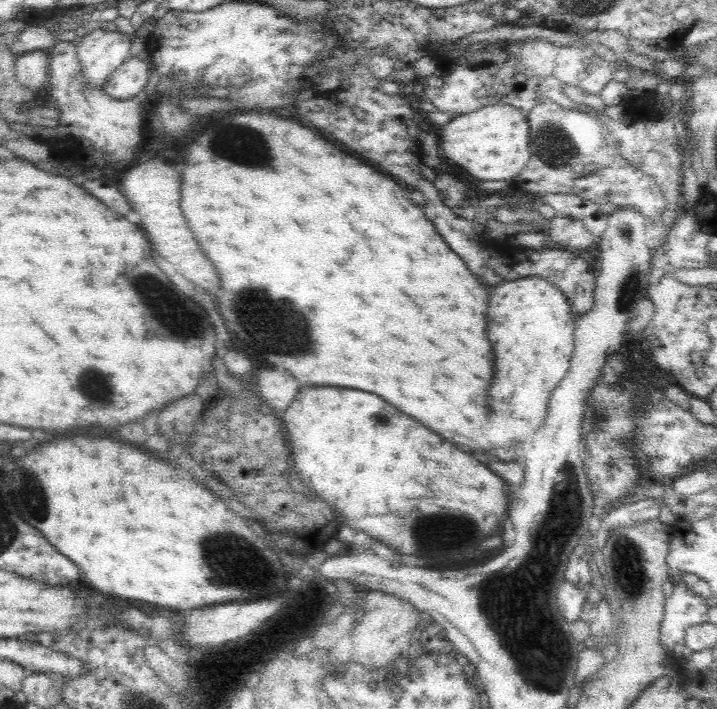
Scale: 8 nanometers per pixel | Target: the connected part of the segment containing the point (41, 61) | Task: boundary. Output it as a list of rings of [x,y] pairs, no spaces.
[[[30,51],[27,53],[19,53],[15,55],[13,60],[13,71],[16,80],[21,85],[35,91],[38,87],[46,87],[47,84],[47,68],[49,67],[49,55],[47,51]]]

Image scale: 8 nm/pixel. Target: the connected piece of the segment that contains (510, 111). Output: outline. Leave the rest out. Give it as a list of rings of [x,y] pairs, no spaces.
[[[503,105],[484,106],[470,114],[446,117],[442,119],[446,126],[440,128],[441,154],[474,180],[514,181],[529,159],[525,118],[518,109]]]

